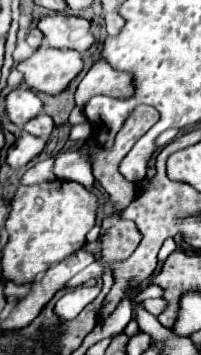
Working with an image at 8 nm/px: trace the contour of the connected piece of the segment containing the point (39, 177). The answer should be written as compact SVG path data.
M45 156L41 158L37 164L33 164L21 178L19 184L37 184L37 182L47 182L47 180L53 180L53 174L51 174L51 158Z

